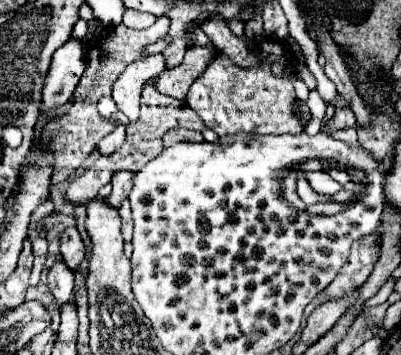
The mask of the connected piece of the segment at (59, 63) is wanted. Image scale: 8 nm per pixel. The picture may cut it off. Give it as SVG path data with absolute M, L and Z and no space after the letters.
M70 39L52 57L52 67L44 81L40 113L54 113L60 105L64 105L72 97L84 73L84 67L86 63L82 41Z

